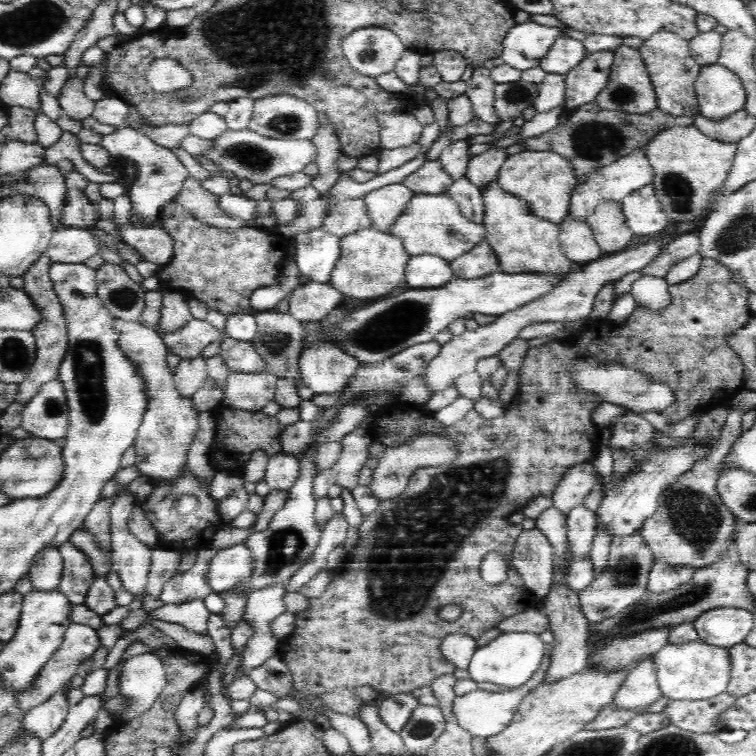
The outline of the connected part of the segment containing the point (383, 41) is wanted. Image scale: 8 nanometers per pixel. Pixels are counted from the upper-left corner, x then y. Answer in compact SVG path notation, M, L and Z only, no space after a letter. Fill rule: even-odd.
M379 26L354 30L342 43L350 66L359 74L370 77L392 71L406 49L397 34Z

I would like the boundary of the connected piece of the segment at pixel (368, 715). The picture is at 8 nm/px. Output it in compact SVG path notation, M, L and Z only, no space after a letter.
M365 705L358 717L366 723L366 727L371 732L372 747L384 755L407 754L407 748L399 733L394 732L380 718L378 706Z

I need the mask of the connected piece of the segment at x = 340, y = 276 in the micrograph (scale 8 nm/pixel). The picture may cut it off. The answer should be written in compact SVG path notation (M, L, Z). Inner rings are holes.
M374 226L347 234L340 241L342 254L331 274L331 284L346 297L374 300L386 297L403 286L404 271L411 257L404 248L403 239L389 231L378 231Z

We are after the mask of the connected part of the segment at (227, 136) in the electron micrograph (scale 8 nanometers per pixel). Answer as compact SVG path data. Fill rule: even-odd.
M226 130L220 137L212 140L214 146L206 150L203 156L210 159L224 172L234 173L239 180L250 180L253 184L271 183L278 176L294 174L315 162L316 147L310 140L292 138L266 138L252 130Z

